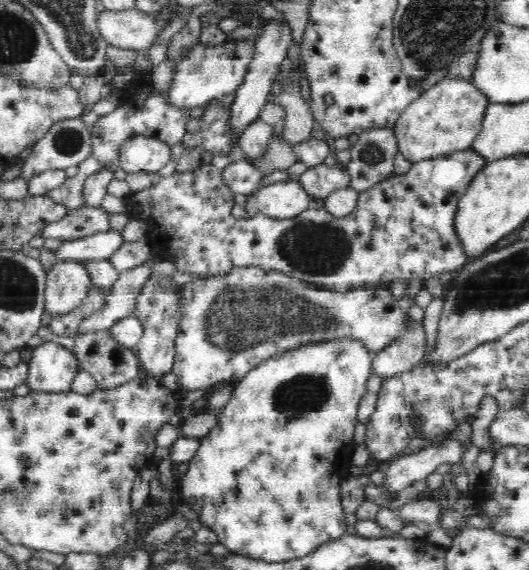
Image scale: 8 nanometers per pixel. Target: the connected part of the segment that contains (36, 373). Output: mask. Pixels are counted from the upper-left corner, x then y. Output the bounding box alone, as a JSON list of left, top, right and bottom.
[27,341,80,394]

